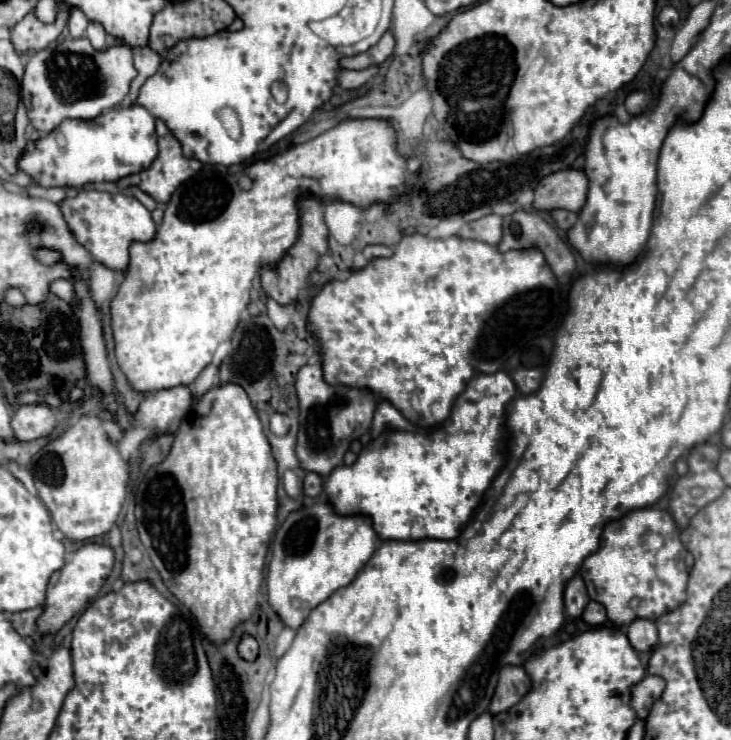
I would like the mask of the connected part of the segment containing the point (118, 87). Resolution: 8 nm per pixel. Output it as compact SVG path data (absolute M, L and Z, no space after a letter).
M68 38L60 44L56 44L54 48L46 48L46 50L32 54L26 64L24 78L22 78L22 100L24 100L26 112L28 112L28 120L34 130L46 132L46 134L52 132L54 128L58 128L68 118L70 120L92 120L100 112L120 106L120 102L128 94L130 82L136 78L136 74L138 72L132 64L132 50L128 46L112 46L108 50L98 52L92 48L88 38L76 38L76 40Z

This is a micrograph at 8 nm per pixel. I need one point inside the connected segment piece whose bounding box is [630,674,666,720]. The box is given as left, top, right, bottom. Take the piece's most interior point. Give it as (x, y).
(646, 691)

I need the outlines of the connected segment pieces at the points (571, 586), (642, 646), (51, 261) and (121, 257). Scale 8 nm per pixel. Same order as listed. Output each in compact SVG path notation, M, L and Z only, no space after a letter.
M576 574L576 576L566 584L566 590L564 590L566 616L570 616L570 618L580 618L588 602L590 602L590 598L588 598L586 586L584 586L584 582L582 582L582 576Z
M636 618L628 630L628 640L632 642L632 646L636 648L636 652L648 652L658 644L658 628L654 624L654 620L646 620L646 618Z
M34 248L34 256L44 266L54 266L56 262L60 262L60 252L52 248Z
M78 192L72 198L60 202L60 210L74 234L74 238L92 254L94 260L102 262L112 270L126 270L128 266L128 246L134 240L148 242L156 234L156 224L152 222L150 210L146 210L136 198L116 192Z

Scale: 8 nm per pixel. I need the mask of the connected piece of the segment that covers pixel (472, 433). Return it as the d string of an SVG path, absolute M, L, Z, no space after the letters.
M478 374L456 398L450 416L434 428L412 426L390 402L380 402L374 412L370 444L352 466L334 468L324 480L326 502L338 516L370 516L380 540L454 540L504 464L504 410L514 396L516 386L508 374Z

